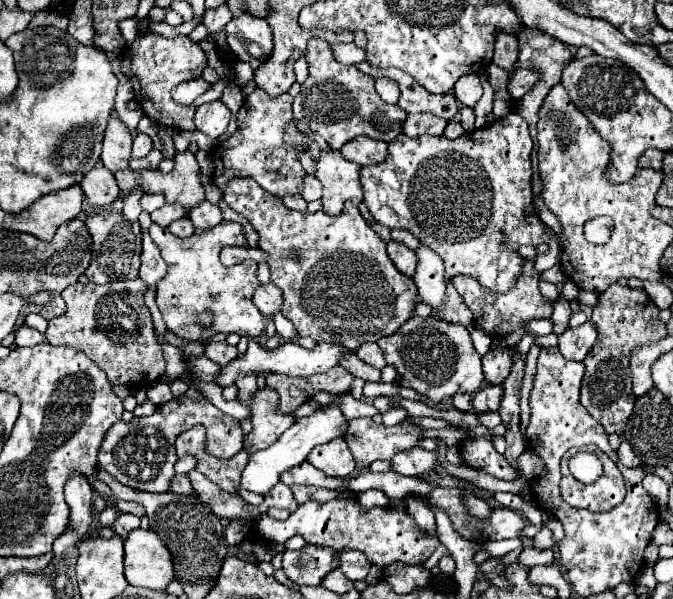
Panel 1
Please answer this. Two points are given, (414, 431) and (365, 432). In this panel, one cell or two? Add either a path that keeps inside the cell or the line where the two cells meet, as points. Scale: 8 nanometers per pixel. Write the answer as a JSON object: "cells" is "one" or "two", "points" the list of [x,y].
{"cells":"one","points":[[406,438],[381,441]]}

